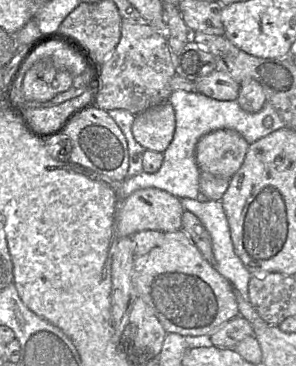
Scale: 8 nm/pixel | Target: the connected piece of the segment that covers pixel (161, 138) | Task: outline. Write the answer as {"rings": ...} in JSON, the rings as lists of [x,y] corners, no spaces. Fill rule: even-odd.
{"rings":[[[167,100],[135,115],[132,133],[145,149],[163,153],[173,139],[175,127],[175,111]]]}

